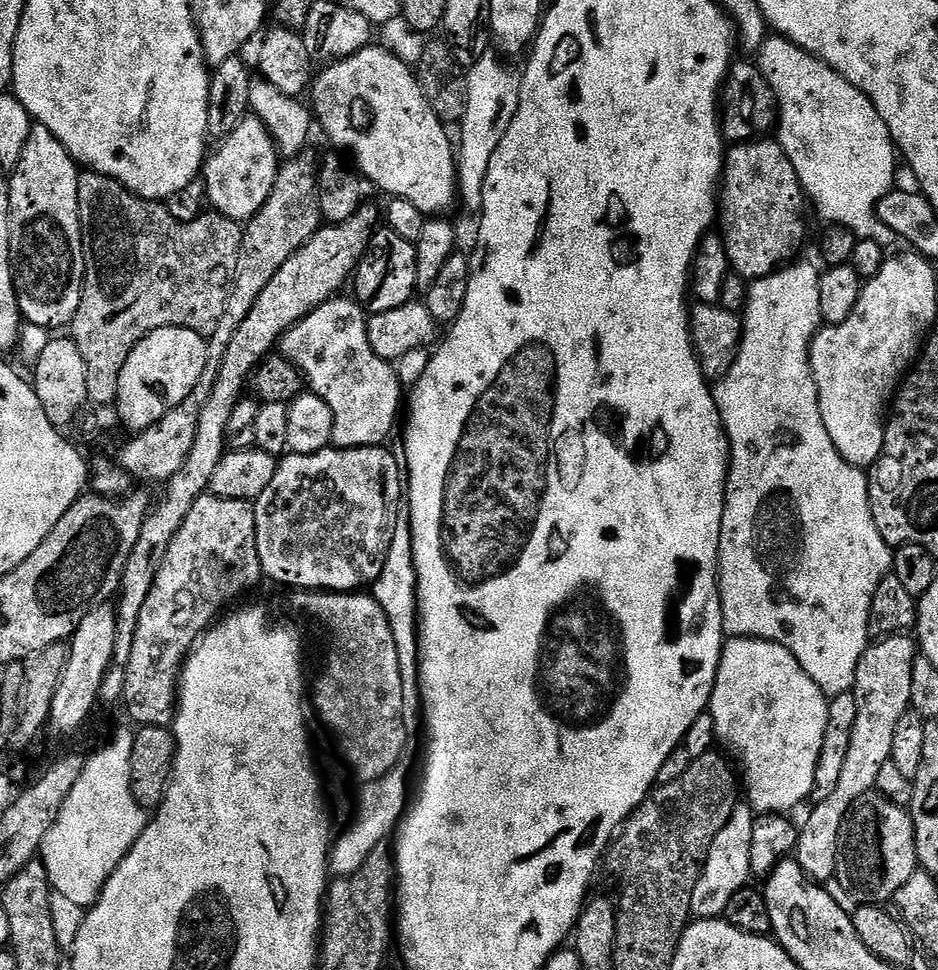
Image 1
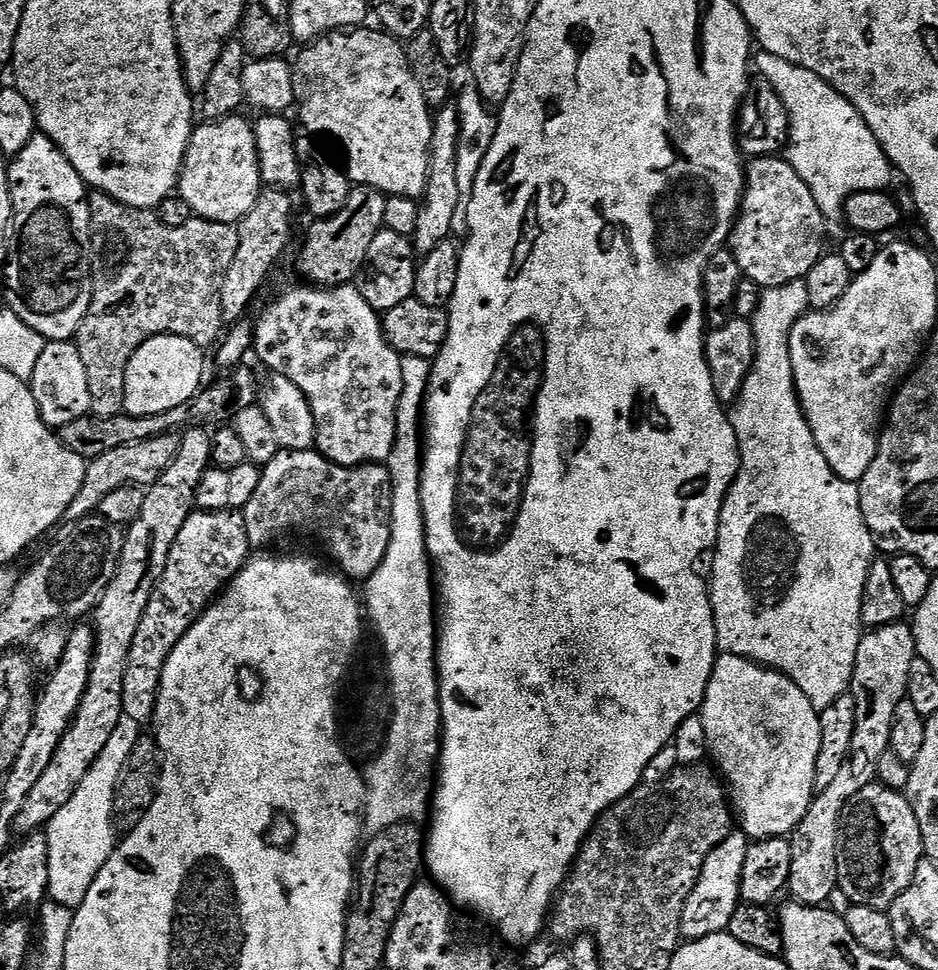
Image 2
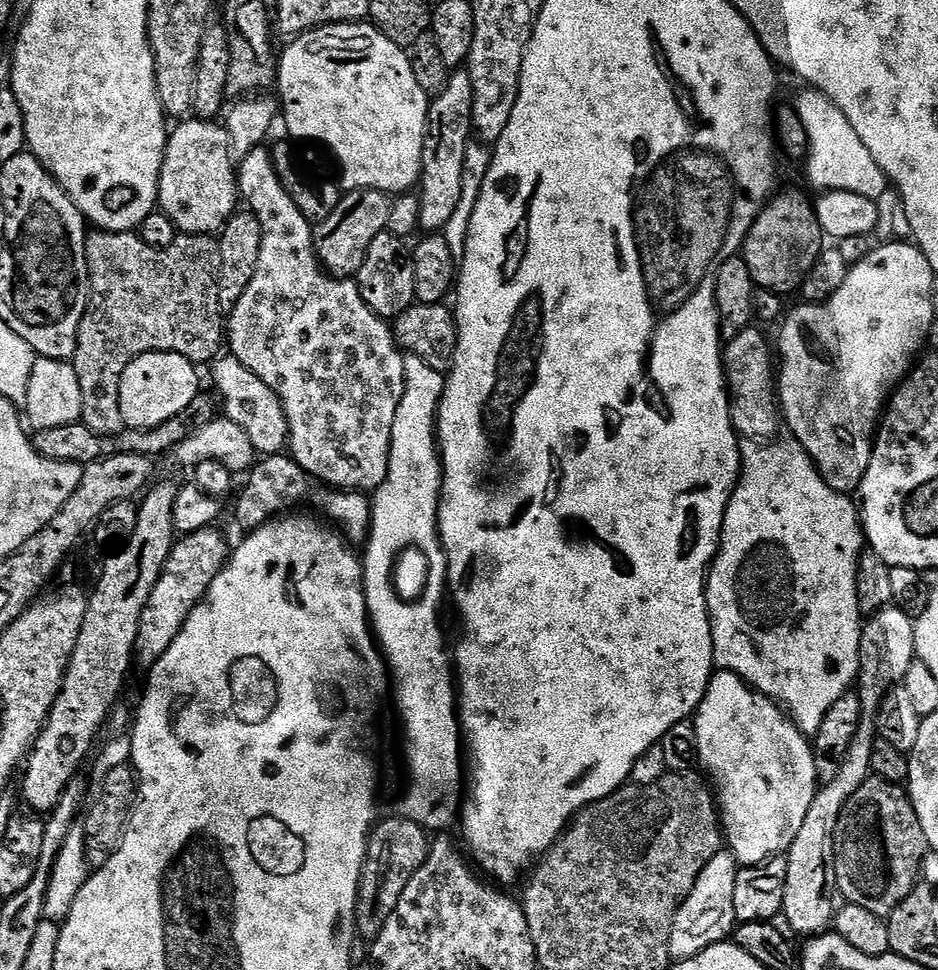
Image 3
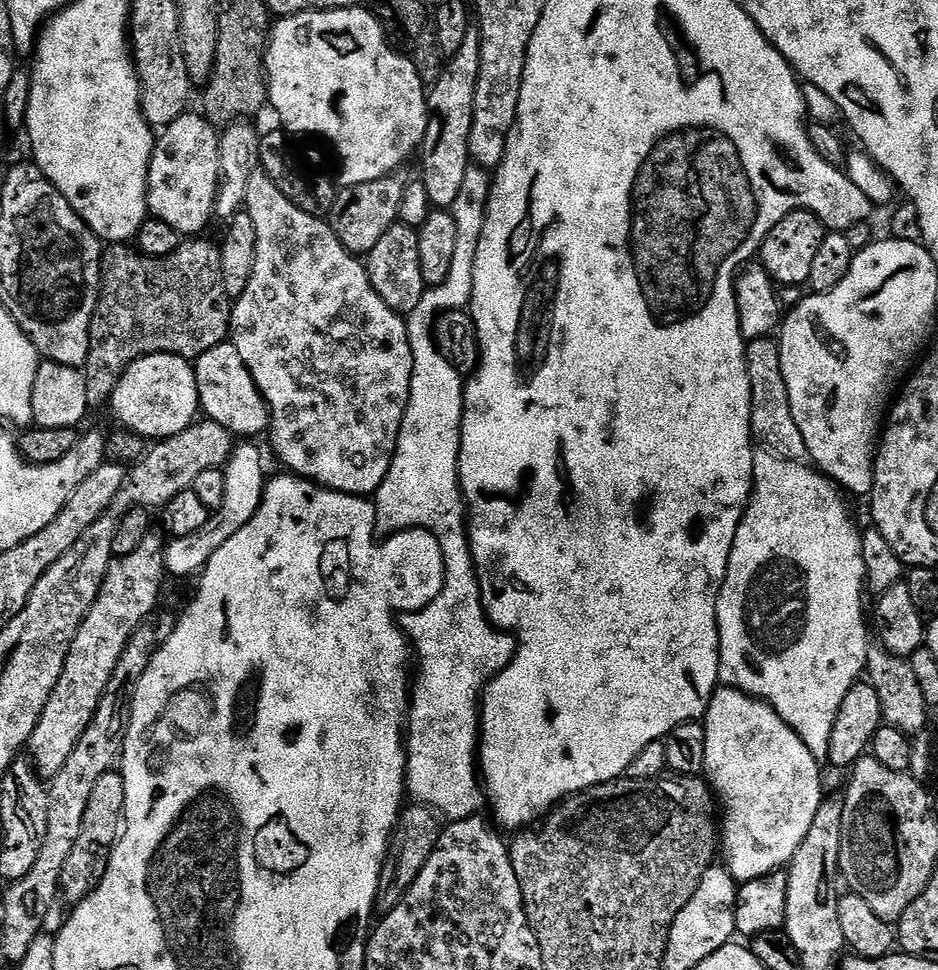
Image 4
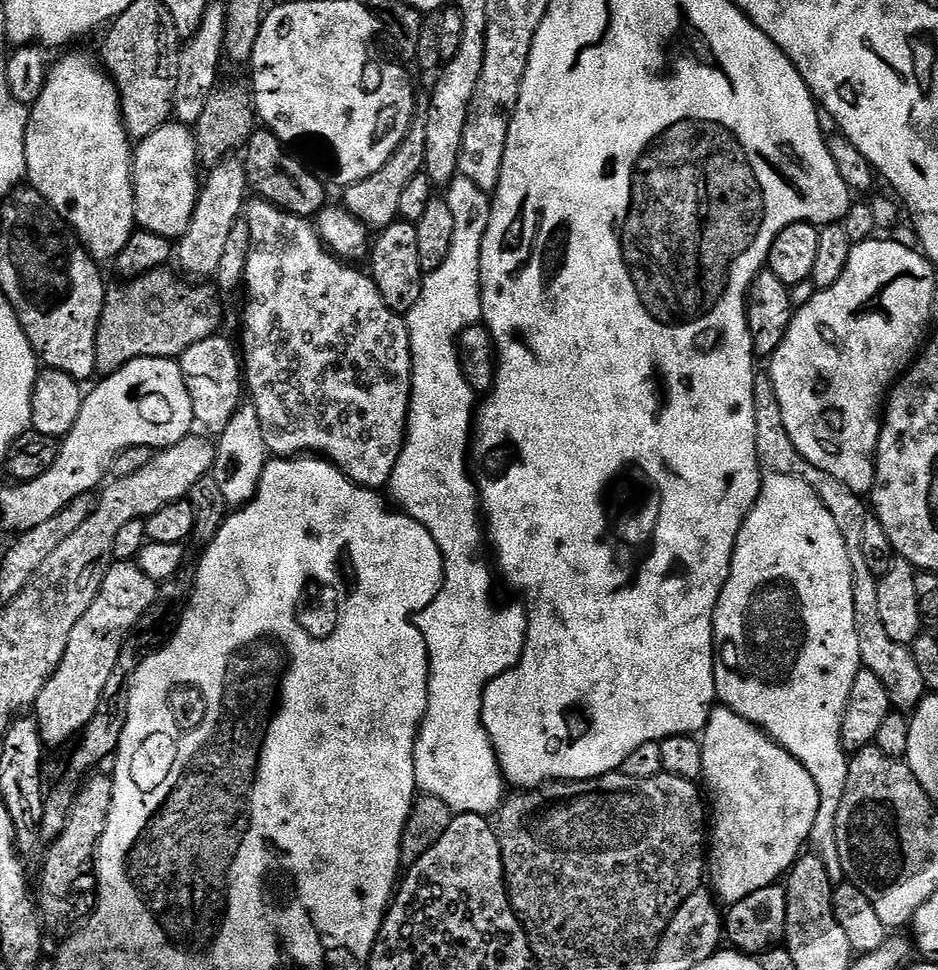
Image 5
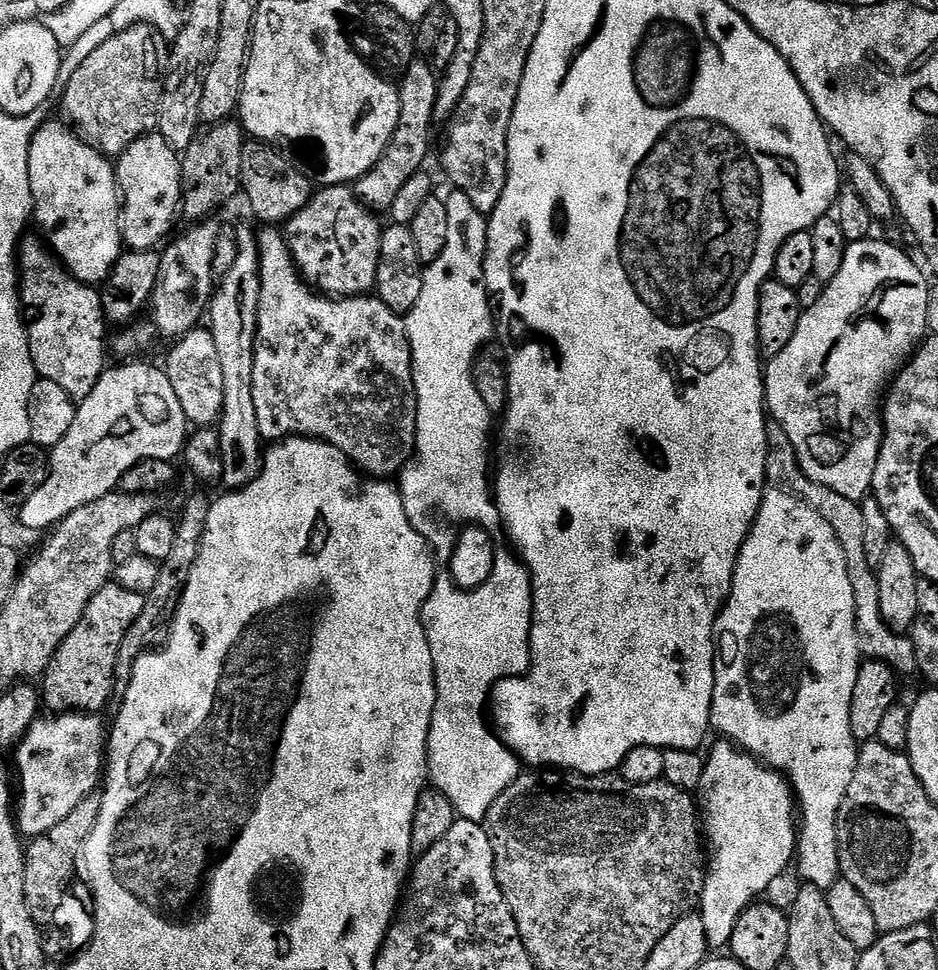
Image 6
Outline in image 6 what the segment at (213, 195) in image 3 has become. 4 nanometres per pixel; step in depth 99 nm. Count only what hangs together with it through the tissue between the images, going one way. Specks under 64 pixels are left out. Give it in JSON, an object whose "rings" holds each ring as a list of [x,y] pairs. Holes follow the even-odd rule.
{"rings":[[[159,134],[140,136],[133,140],[115,161],[116,185],[122,197],[122,231],[124,243],[129,249],[155,249],[159,240],[167,241],[176,216],[182,212],[181,157]]]}

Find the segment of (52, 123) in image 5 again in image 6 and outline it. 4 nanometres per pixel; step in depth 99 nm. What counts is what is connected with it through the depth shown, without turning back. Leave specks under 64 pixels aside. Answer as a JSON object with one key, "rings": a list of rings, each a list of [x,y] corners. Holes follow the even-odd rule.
{"rings":[[[41,123],[30,142],[28,161],[34,220],[35,223],[40,223],[39,231],[46,237],[53,253],[59,257],[64,267],[83,284],[100,286],[107,281],[114,262],[118,262],[125,247],[122,231],[122,197],[120,188],[116,185],[113,161],[99,148],[93,148],[87,139],[77,135],[67,123],[64,124]]]}

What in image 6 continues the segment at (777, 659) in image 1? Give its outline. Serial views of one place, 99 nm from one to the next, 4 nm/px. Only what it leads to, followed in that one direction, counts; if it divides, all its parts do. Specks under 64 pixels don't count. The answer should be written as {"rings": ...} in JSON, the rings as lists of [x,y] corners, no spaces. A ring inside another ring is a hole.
{"rings":[[[731,742],[719,743],[713,746],[712,753],[707,753],[702,782],[698,789],[698,812],[702,817],[702,832],[706,837],[706,871],[704,873],[704,889],[698,905],[698,915],[702,918],[702,926],[706,926],[706,938],[709,949],[712,950],[716,950],[716,948],[727,949],[731,945],[734,926],[738,922],[738,918],[757,898],[763,897],[760,895],[787,870],[788,863],[791,860],[793,863],[798,852],[798,801],[791,783],[777,769],[761,762],[757,757],[749,756],[743,748],[738,748]]]}

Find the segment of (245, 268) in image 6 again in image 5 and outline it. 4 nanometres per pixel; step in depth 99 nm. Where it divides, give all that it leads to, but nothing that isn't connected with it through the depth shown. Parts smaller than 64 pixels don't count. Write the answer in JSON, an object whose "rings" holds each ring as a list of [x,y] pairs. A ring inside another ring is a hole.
{"rings":[[[252,403],[240,404],[230,418],[229,425],[215,441],[215,446],[216,461],[210,474],[222,490],[222,498],[226,498],[229,506],[243,506],[250,503],[256,497],[264,467],[268,465],[270,459],[266,438],[262,438],[262,422],[258,422],[256,407]]]}

